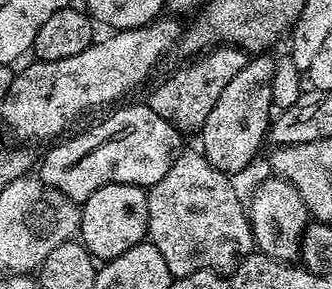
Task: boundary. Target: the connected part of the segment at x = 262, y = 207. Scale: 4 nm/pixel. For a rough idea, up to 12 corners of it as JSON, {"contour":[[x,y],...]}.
{"contour":[[271,174],[246,205],[253,244],[300,255],[309,213],[297,186]]}

